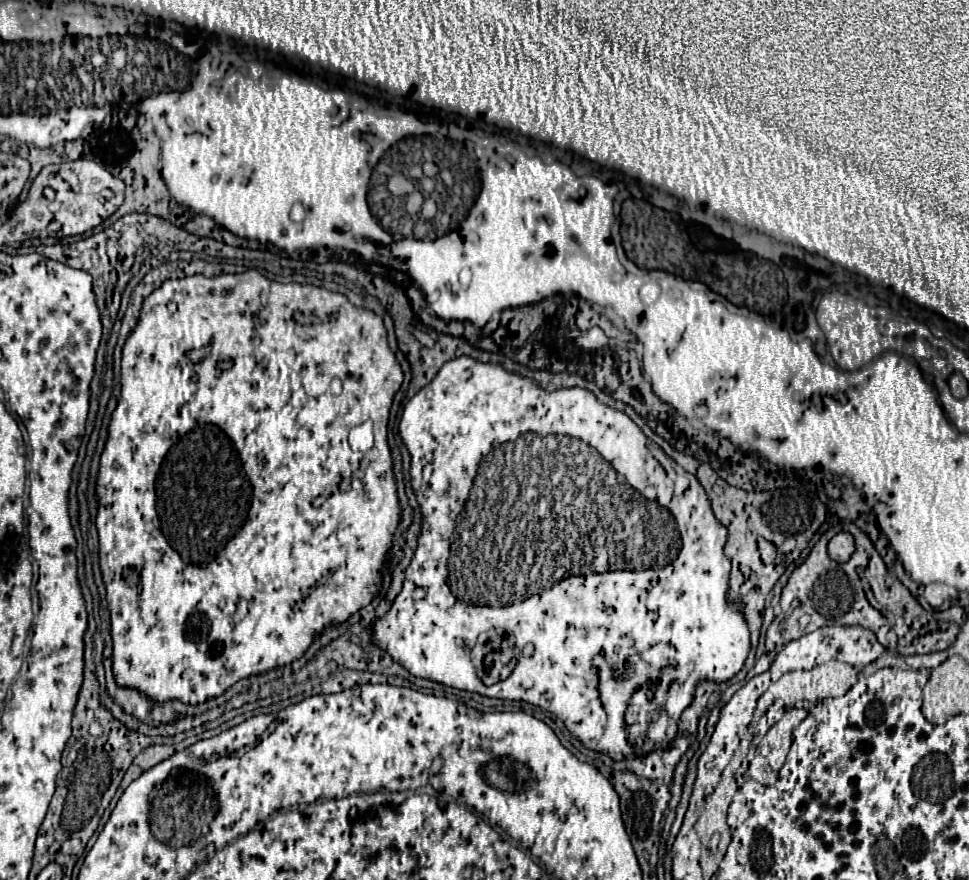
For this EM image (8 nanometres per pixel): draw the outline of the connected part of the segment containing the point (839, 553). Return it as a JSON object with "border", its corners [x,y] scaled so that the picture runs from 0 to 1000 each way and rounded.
{"border":[[[873,603],[861,608],[854,617],[854,628],[857,628],[857,635],[861,635],[863,640],[875,638],[881,628],[881,610]]]}

